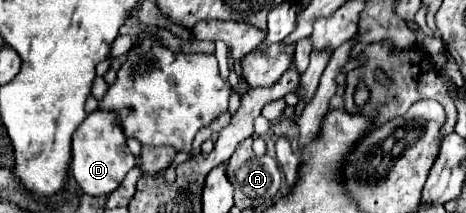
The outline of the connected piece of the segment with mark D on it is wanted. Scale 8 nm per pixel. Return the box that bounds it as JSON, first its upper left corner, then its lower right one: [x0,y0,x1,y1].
[69,110,137,196]

